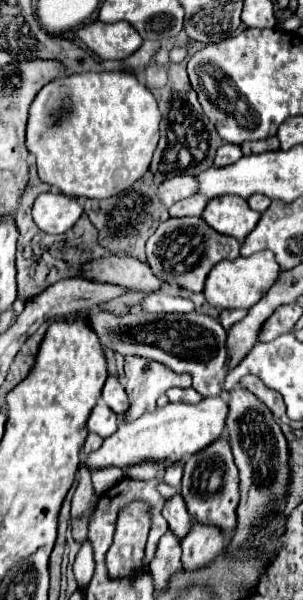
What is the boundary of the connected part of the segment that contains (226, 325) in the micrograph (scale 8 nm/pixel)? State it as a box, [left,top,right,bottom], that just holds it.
[219,309,247,329]

